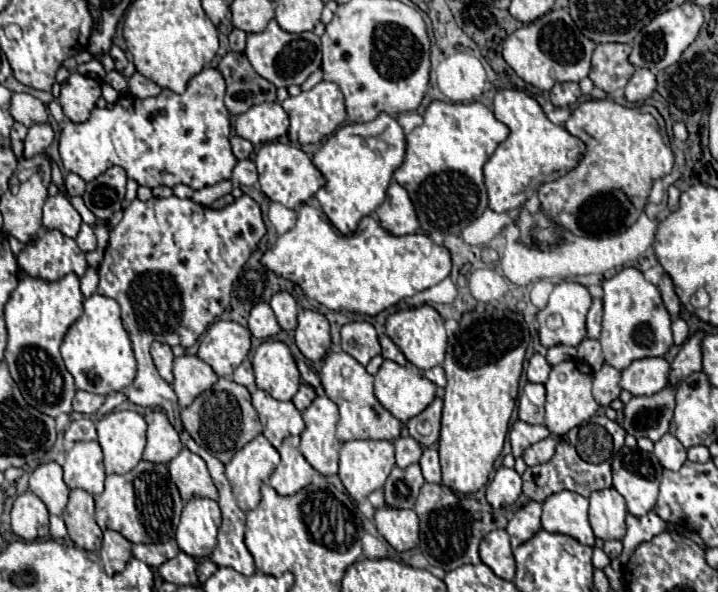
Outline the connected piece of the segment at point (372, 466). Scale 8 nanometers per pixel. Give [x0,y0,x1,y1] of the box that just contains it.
[339,440,395,502]

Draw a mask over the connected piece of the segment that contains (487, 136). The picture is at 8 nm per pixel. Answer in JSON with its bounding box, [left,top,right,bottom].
[393,100,509,234]

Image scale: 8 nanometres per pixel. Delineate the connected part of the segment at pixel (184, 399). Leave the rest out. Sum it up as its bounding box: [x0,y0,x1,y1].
[173,354,219,408]

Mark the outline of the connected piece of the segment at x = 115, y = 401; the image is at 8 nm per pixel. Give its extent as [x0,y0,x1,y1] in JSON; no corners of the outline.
[97,392,127,414]

